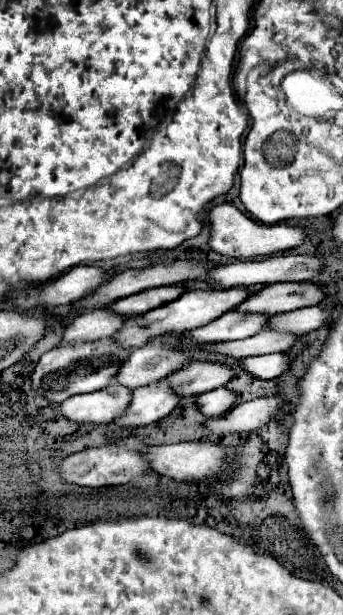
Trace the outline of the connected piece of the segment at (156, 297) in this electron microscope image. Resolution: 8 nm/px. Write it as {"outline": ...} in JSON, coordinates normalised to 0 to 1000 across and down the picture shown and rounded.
{"outline":[[[475,465],[475,468],[417,472],[411,478],[388,478],[388,481],[335,488],[318,501],[335,504],[335,511],[423,511],[446,501],[464,501],[487,491],[504,491],[534,475],[539,475],[534,465]]]}

